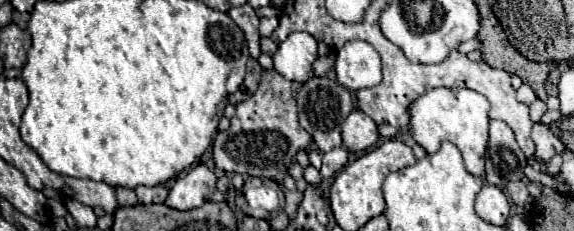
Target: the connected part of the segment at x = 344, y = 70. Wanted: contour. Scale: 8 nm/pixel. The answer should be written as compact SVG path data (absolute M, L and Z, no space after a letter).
M347 42L337 50L337 82L349 90L371 88L381 82L381 58L367 42Z

